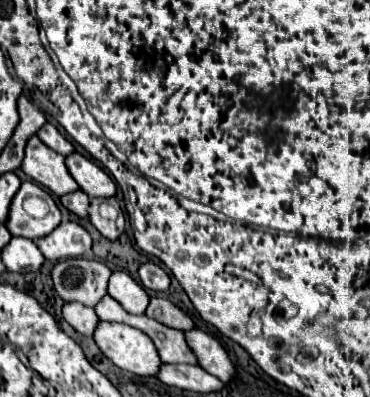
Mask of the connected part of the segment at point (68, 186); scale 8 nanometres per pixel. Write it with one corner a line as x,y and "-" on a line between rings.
36,135
28,139
22,171
58,197
80,189
66,169
66,157
48,149

